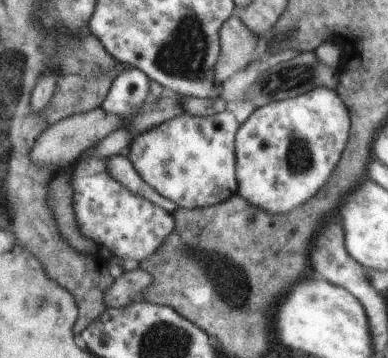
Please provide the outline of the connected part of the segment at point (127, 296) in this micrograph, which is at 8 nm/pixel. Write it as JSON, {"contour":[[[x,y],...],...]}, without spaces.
{"contour":[[[142,268],[122,271],[117,278],[112,279],[112,284],[104,290],[104,306],[107,308],[125,307],[134,300],[138,293],[142,295],[153,283],[152,275]]]}

